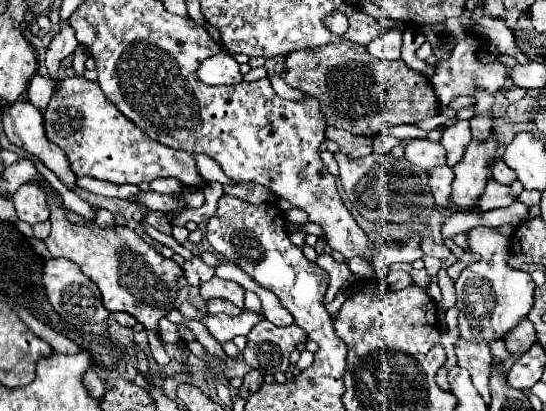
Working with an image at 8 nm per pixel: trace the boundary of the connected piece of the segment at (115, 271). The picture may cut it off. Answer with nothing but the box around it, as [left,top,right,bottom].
[38,185,182,365]

